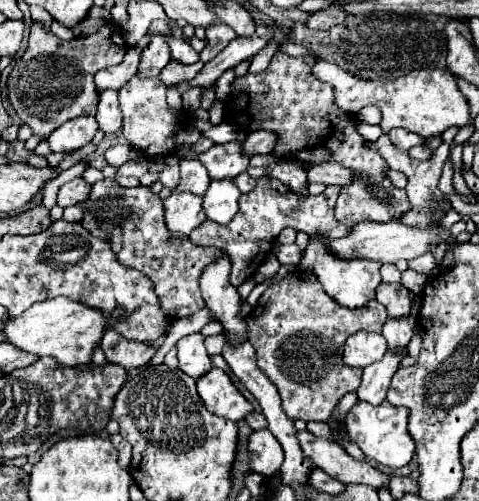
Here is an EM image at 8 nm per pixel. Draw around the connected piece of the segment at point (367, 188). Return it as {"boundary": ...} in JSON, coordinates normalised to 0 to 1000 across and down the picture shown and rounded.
{"boundary":[[[572,108],[568,124],[559,128],[559,136],[551,144],[539,144],[539,148],[518,144],[514,152],[501,152],[501,156],[493,156],[484,164],[489,192],[472,204],[472,224],[489,224],[489,232],[484,232],[489,248],[497,244],[497,248],[509,251],[509,244],[514,244],[514,259],[518,255],[526,255],[526,259],[564,259],[564,263],[580,267],[580,287],[564,303],[580,319],[593,315],[593,319],[618,319],[618,323],[630,323],[630,327],[706,323],[718,335],[735,339],[739,363],[714,371],[706,403],[701,403],[701,439],[706,443],[714,443],[722,451],[739,451],[739,443],[760,443],[760,439],[777,439],[777,443],[827,439],[831,431],[839,431],[856,415],[848,383],[839,375],[827,375],[814,363],[814,355],[806,355],[810,327],[793,311],[793,303],[772,295],[768,279],[747,263],[743,236],[701,212],[697,172],[656,156],[656,148],[651,148],[651,128],[656,124],[660,120],[651,120],[647,112],[610,116],[601,108]]]}

